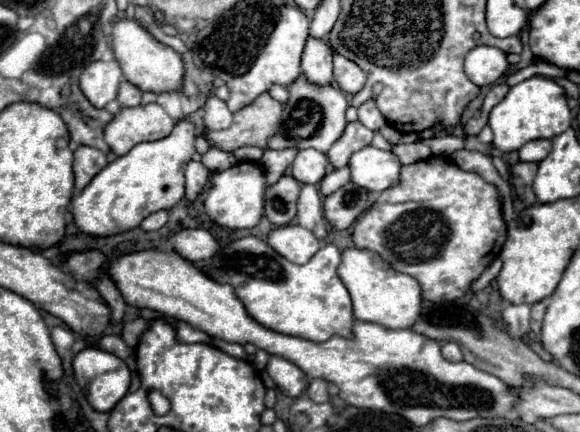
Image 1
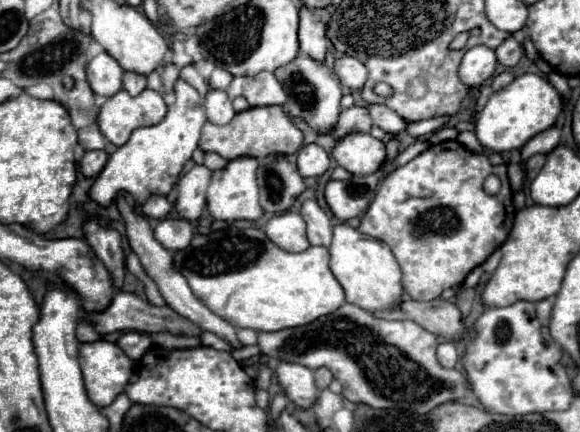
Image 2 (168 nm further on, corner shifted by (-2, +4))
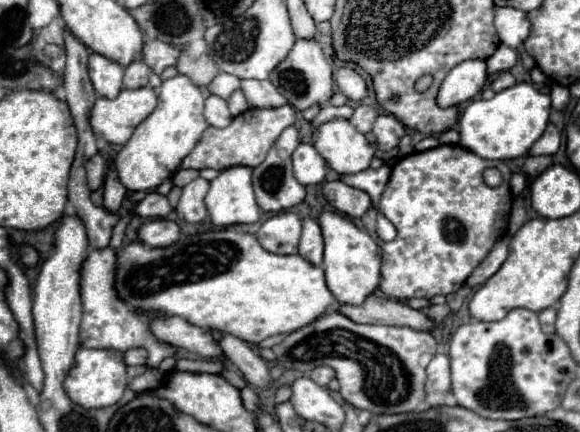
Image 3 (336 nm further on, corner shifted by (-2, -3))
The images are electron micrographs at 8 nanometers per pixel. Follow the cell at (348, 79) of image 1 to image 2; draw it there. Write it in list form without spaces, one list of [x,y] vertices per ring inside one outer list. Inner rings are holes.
[[[352,56],[338,58],[334,64],[334,72],[340,78],[340,82],[350,90],[360,90],[368,78],[366,66]]]

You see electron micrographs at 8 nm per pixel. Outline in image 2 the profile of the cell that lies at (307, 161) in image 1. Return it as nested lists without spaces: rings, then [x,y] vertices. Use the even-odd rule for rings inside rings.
[[[308,144],[298,150],[296,164],[298,164],[300,176],[304,176],[304,178],[322,176],[330,166],[330,158],[328,158],[326,150],[320,148],[318,144]]]

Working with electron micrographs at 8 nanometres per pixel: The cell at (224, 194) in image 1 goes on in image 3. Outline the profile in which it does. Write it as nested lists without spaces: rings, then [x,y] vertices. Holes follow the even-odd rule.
[[[230,167],[210,181],[206,195],[206,207],[214,225],[256,223],[260,219],[260,207],[252,191],[252,169]]]

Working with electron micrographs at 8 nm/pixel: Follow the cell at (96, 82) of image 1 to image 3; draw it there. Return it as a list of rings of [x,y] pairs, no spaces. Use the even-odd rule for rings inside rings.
[[[92,53],[88,71],[90,71],[90,79],[94,83],[96,95],[114,99],[114,95],[118,95],[118,91],[122,91],[124,67],[118,61],[112,61],[112,59],[106,59],[104,55]]]

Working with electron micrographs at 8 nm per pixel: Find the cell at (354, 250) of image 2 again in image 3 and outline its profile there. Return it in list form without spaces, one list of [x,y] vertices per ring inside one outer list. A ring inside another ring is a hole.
[[[322,211],[316,217],[322,237],[324,237],[324,273],[326,285],[338,303],[358,305],[366,295],[374,293],[380,283],[380,247],[376,241],[360,227],[356,227],[348,217],[336,211]]]

